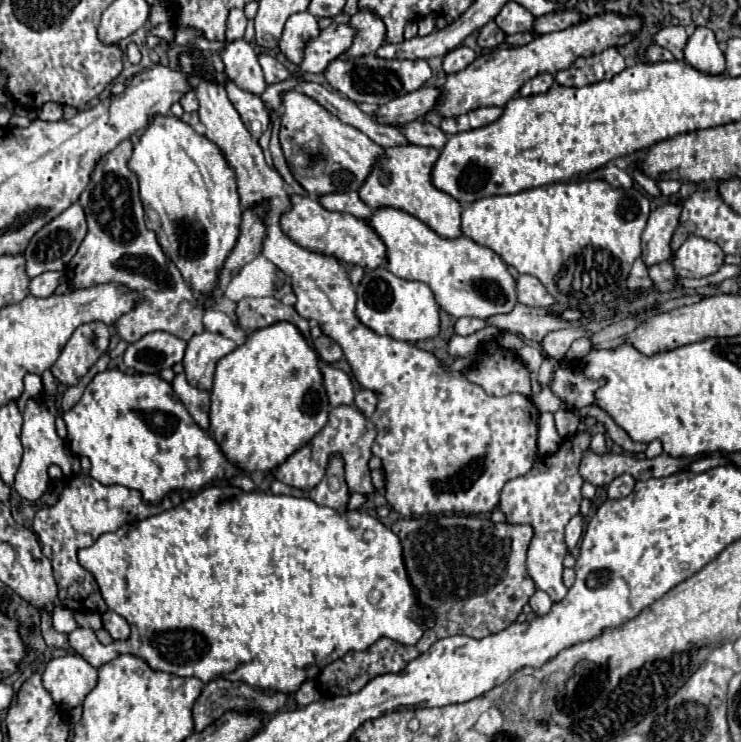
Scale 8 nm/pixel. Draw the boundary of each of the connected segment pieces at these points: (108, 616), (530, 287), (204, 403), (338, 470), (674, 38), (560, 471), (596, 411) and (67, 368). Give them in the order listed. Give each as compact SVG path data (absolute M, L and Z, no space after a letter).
M104 611L102 613L102 625L112 635L112 639L116 639L116 641L118 639L128 639L128 635L130 635L130 627L128 627L126 619L116 615L114 611Z
M532 275L516 277L516 299L532 307L550 307L554 303L552 295L548 295L548 291L544 291L544 285Z
M178 373L172 381L172 389L178 395L178 399L184 403L184 407L188 409L188 413L192 415L192 419L196 419L196 423L202 429L208 429L208 411L210 411L210 393L208 391L198 391L196 387L192 387L184 373Z
M336 457L332 459L330 467L327 467L326 473L322 481L310 489L310 491L300 491L300 489L294 489L282 481L274 481L272 483L272 493L276 495L292 495L292 497L308 497L320 505L326 505L326 507L332 507L336 509L338 513L344 513L346 511L346 505L348 505L348 499L350 499L350 491L348 491L348 485L344 481L344 469L342 469L342 461Z
M666 27L656 33L656 45L668 49L676 61L684 61L684 45L688 41L688 35L684 27Z
M588 431L570 435L552 455L540 457L526 475L508 481L500 493L498 509L506 515L506 521L512 525L530 525L534 529L534 537L526 553L526 567L536 587L546 591L552 601L560 601L568 593L562 583L562 561L568 555L564 527L580 509L580 487L584 479L578 473L578 465L590 447L590 439L592 435Z
M590 405L590 407L578 409L578 411L572 409L572 411L574 411L578 417L582 417L582 413L586 413L586 415L590 415L590 417L596 417L598 421L602 421L602 425L606 427L606 431L608 431L608 435L612 437L612 441L614 441L616 445L620 445L624 451L634 453L634 455L646 451L646 445L644 445L644 443L636 443L636 441L632 441L632 439L628 437L628 433L626 433L622 427L618 427L618 425L612 421L612 417L610 417L606 411L602 411L600 407Z
M102 321L76 327L56 363L50 367L54 377L64 385L78 385L88 369L106 353L110 327Z

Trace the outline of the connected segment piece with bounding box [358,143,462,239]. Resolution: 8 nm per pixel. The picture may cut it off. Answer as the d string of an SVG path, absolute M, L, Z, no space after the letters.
M396 145L396 147L384 147L384 155L376 159L372 165L370 175L364 179L362 187L358 189L358 195L368 207L396 207L402 209L420 221L424 221L430 229L434 229L438 235L454 239L460 237L460 213L462 207L456 199L452 199L448 193L442 193L434 189L430 171L440 157L440 151L434 147L420 147L420 145Z

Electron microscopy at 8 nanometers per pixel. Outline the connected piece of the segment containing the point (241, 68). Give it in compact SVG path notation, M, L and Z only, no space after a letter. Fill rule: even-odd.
M242 39L226 43L222 59L226 65L226 75L240 89L244 89L252 95L258 95L258 97L264 93L264 89L266 89L264 73L262 73L262 67L258 63L256 51L250 43L246 43Z

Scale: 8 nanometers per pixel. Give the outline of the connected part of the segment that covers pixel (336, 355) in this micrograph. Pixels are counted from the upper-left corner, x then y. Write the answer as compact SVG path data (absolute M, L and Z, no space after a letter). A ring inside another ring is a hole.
M320 335L318 339L314 339L314 349L318 351L320 359L326 361L326 363L334 363L334 361L340 361L342 359L342 349L336 341L332 341L330 337L326 335Z

